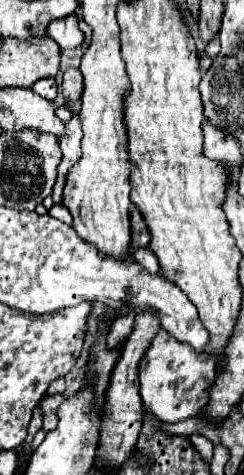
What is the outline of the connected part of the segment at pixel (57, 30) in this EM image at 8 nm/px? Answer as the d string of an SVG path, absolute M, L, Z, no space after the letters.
M67 16L63 20L55 20L49 24L47 28L47 36L53 38L61 50L67 48L79 48L83 44L83 32L79 30L77 18L75 16Z

